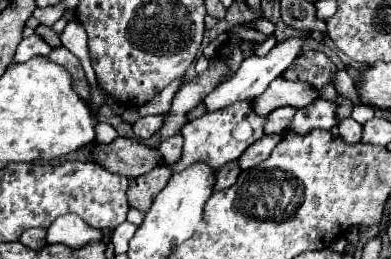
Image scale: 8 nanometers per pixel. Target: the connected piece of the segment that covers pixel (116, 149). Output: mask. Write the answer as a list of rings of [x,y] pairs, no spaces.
[[[117,137],[109,145],[93,143],[93,157],[107,171],[125,177],[141,177],[163,163],[157,149],[145,147],[137,139],[127,137]]]

